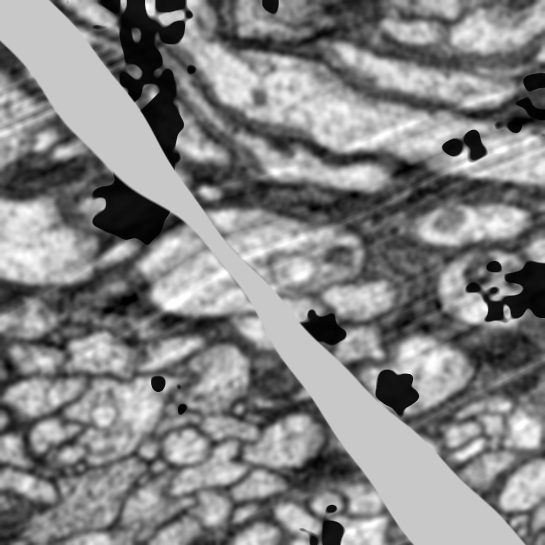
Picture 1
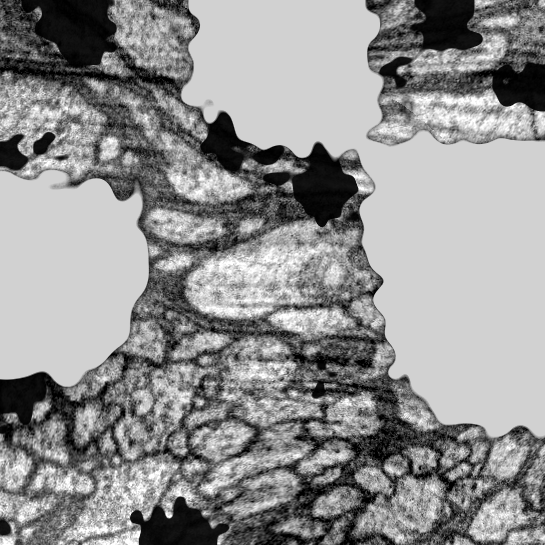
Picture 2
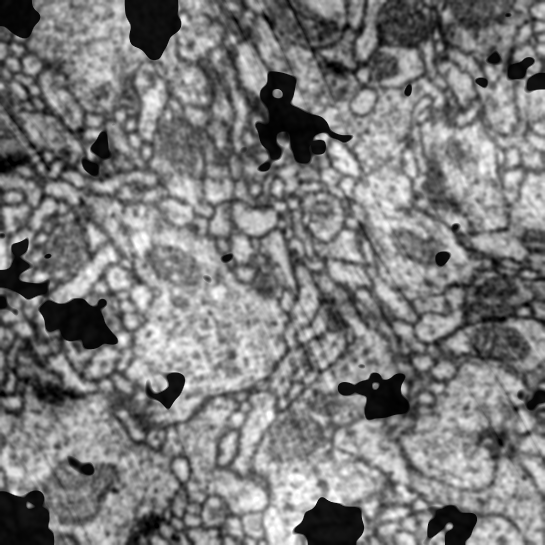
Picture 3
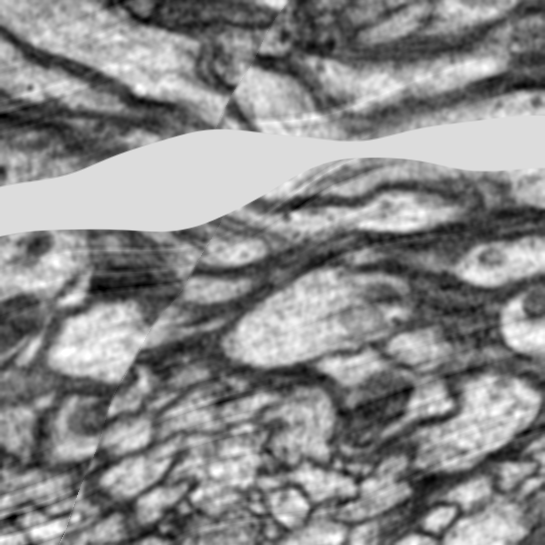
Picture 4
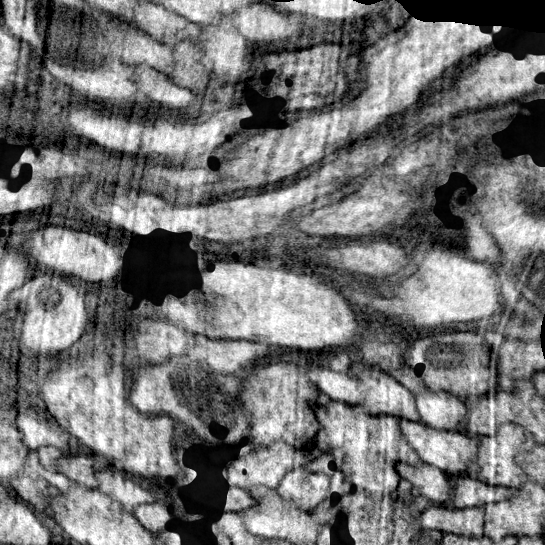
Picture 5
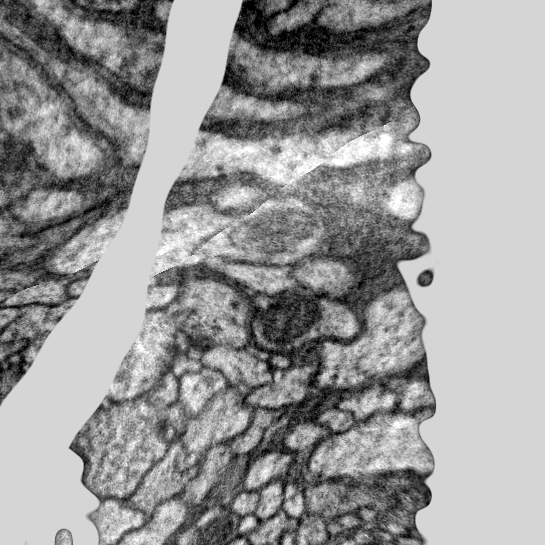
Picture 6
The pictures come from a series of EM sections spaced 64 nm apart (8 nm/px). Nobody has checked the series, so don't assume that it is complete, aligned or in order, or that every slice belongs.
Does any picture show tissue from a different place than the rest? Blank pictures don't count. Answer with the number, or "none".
3

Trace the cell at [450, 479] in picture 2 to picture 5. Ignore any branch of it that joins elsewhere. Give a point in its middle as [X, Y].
[58, 481]

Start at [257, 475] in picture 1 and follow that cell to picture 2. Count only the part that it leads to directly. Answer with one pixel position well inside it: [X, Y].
[335, 452]

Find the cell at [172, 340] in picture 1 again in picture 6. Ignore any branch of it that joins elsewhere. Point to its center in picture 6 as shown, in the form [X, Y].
[154, 298]

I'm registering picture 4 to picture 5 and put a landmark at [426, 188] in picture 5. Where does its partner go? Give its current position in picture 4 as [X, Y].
[136, 251]

